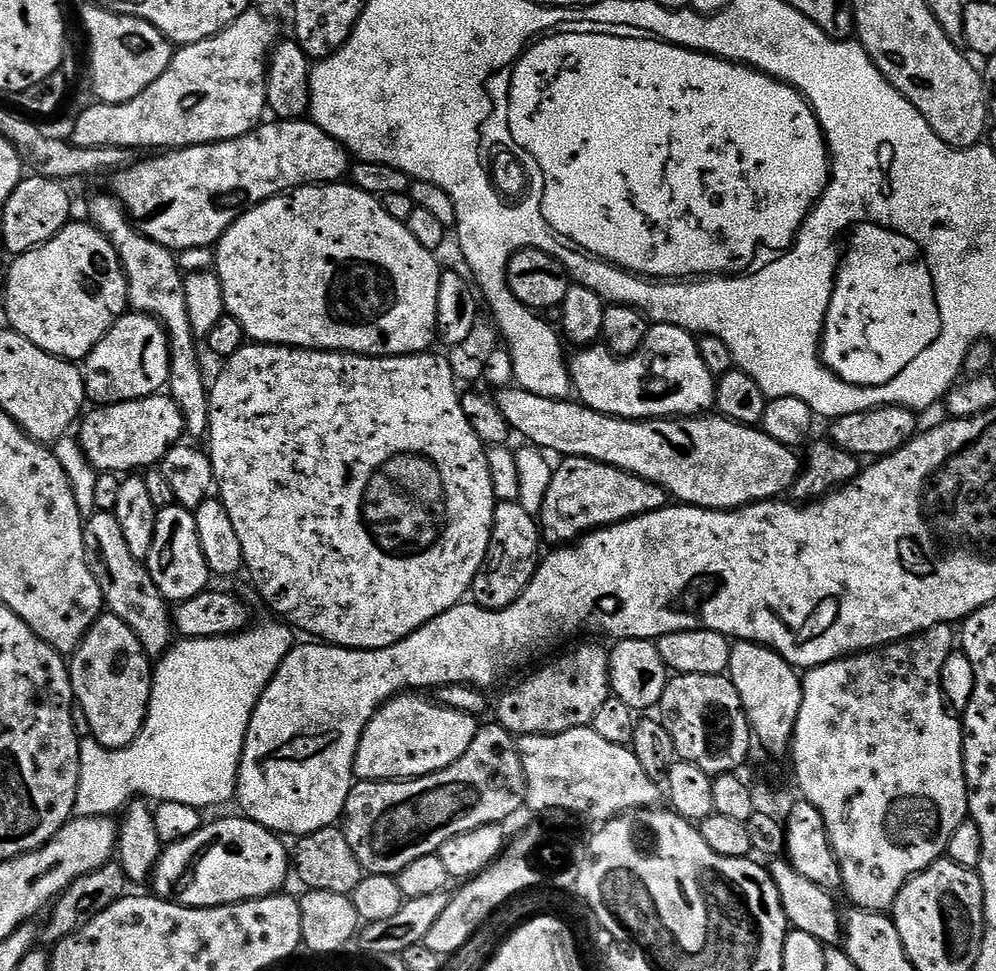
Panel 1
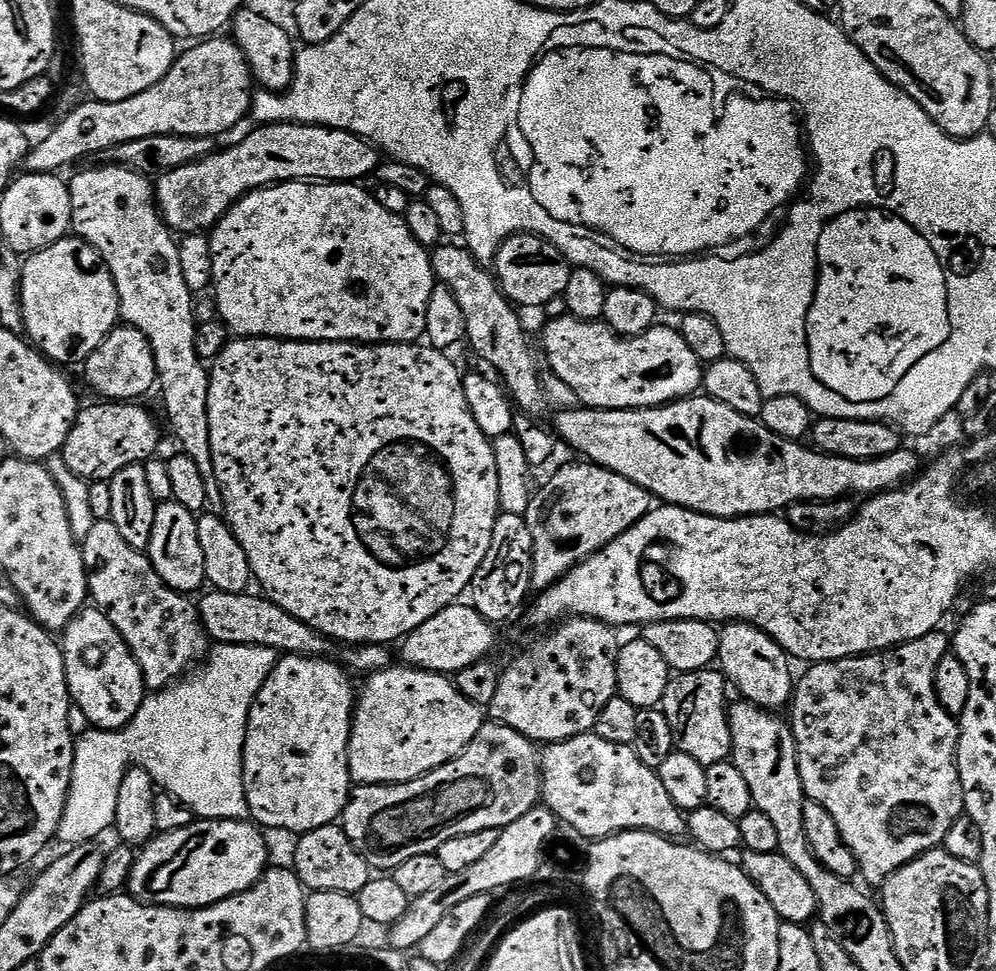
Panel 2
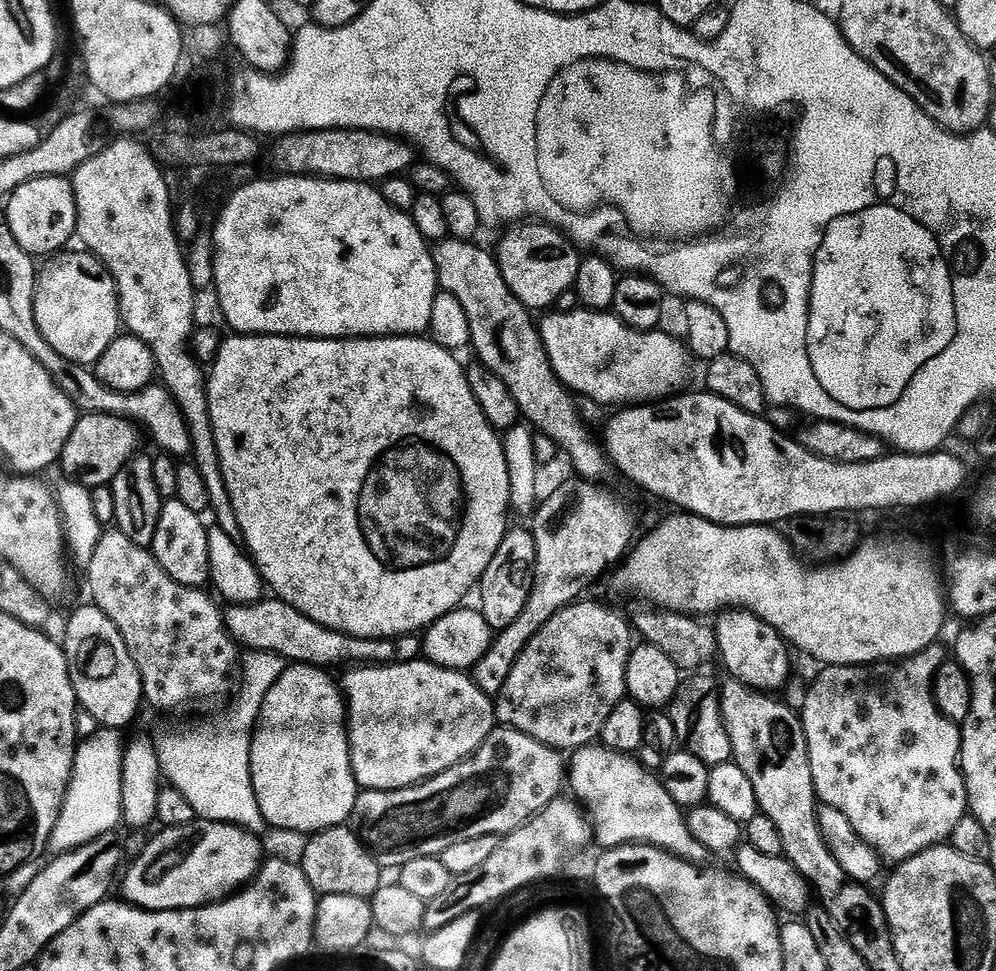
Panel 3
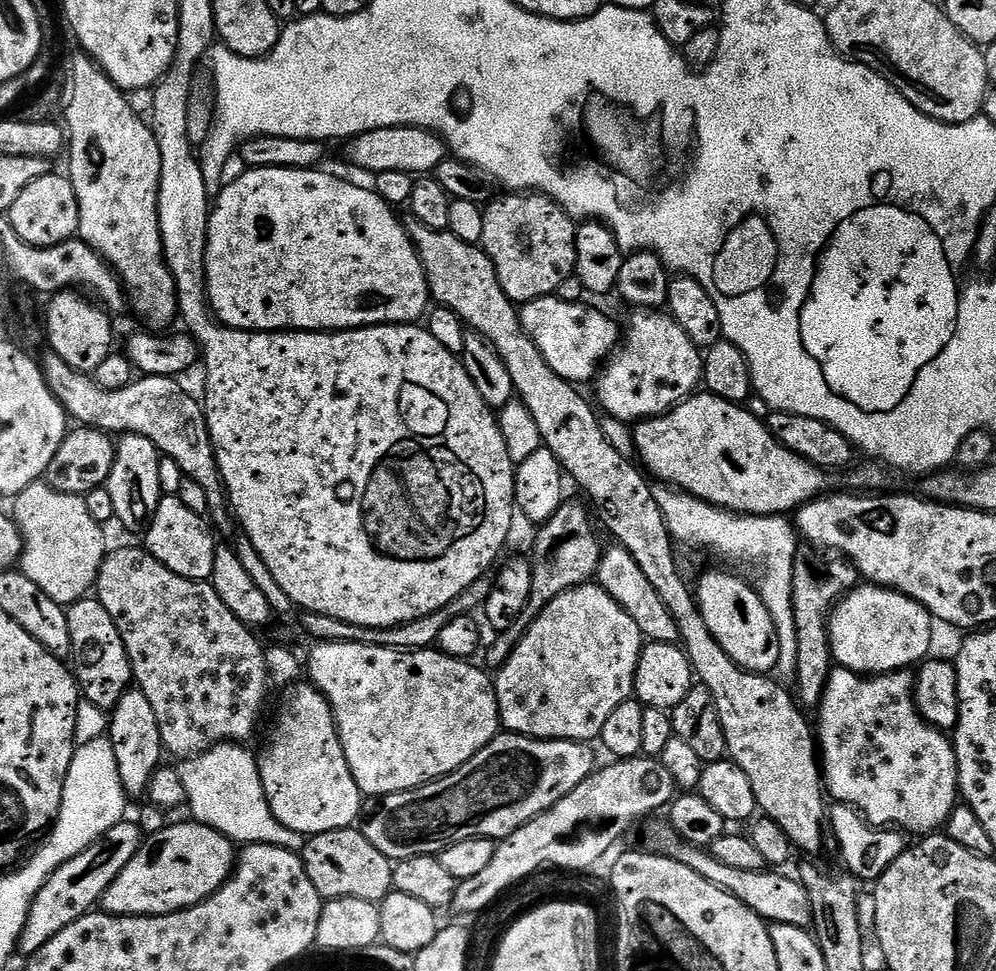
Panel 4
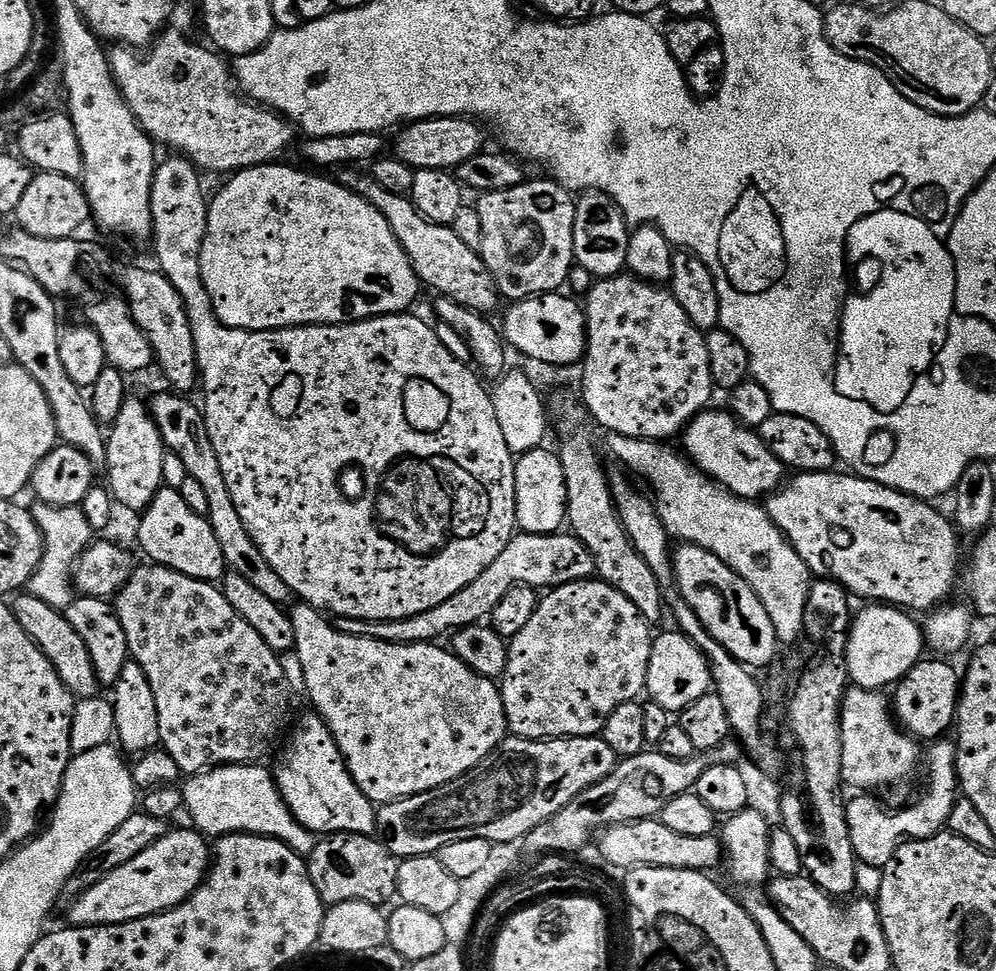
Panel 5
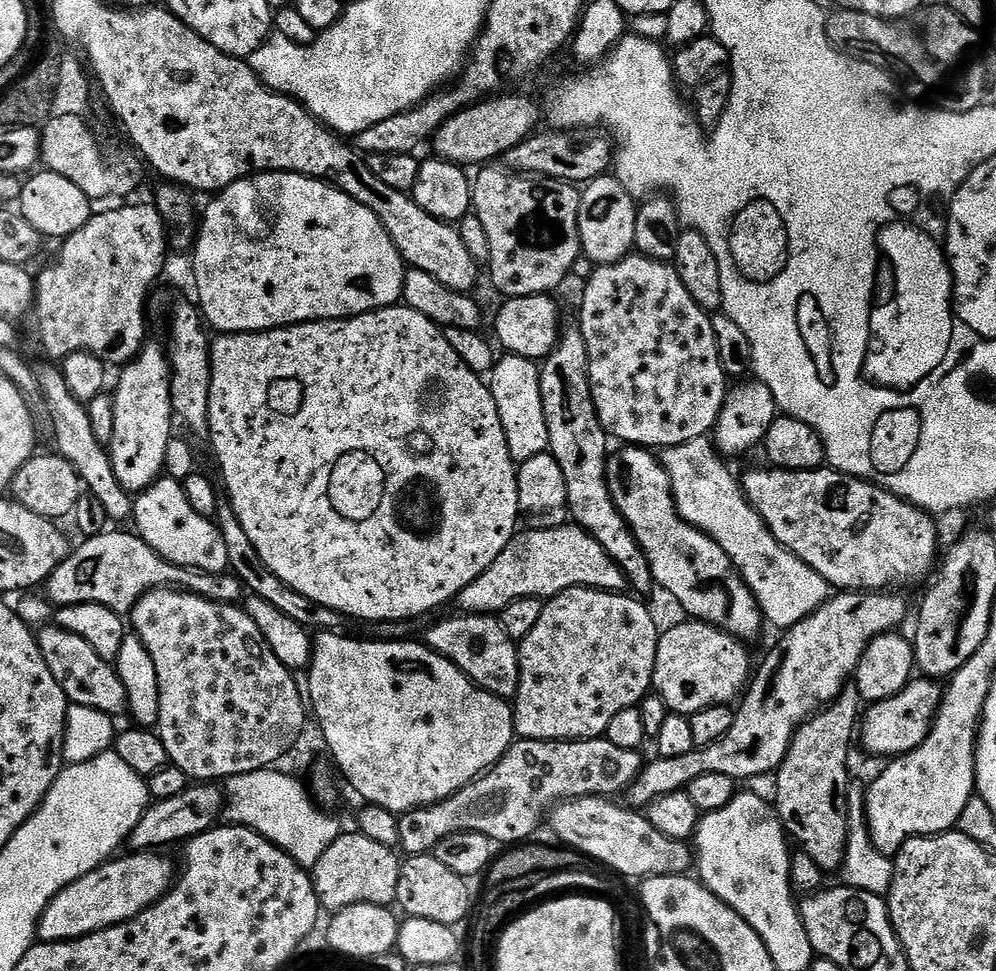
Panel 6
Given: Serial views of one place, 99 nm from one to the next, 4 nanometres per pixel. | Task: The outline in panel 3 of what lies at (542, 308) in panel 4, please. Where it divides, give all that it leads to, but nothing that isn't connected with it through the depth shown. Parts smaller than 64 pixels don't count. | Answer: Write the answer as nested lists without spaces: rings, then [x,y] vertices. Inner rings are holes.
[[[608,310],[556,311],[549,311],[545,315],[549,316],[544,321],[539,321],[538,329],[556,376],[573,393],[589,396],[605,406],[632,406],[637,402],[659,402],[683,389],[680,387],[688,376],[690,353],[679,339],[676,341],[674,337],[667,336],[664,330],[640,332],[629,324],[623,324]]]

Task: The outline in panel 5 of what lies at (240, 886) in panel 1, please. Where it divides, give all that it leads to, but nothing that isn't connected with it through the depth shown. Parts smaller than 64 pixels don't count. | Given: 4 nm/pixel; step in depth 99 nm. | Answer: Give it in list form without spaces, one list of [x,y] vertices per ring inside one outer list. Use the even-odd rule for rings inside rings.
[[[180,828],[177,832],[176,829],[169,830],[165,836],[142,850],[142,854],[130,858],[126,866],[110,870],[102,879],[94,882],[94,886],[79,893],[68,908],[67,923],[78,928],[125,924],[168,912],[183,900],[189,900],[208,874],[210,844],[199,831],[188,828]]]

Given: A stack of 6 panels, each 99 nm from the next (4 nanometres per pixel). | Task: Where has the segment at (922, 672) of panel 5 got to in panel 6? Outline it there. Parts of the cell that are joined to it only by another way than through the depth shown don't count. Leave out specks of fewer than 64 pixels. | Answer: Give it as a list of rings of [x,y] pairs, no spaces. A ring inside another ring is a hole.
[[[913,678],[898,694],[885,700],[875,701],[872,708],[863,713],[858,728],[858,744],[861,744],[872,756],[895,758],[912,752],[932,732],[932,722],[940,708],[942,688],[931,678]]]

